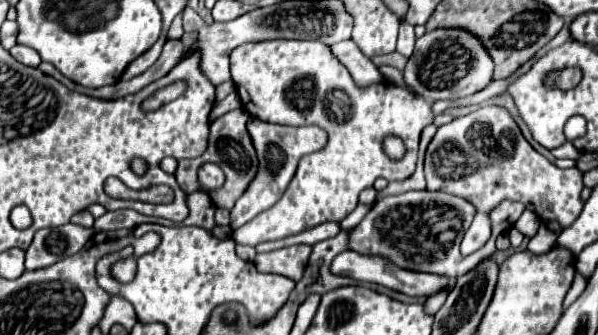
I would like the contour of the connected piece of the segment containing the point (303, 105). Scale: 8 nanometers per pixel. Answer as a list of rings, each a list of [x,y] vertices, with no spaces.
[[[269,40],[269,42],[257,42],[257,44],[243,44],[239,50],[233,52],[231,56],[231,78],[237,82],[237,66],[253,66],[253,54],[261,52],[261,62],[259,62],[259,78],[251,80],[251,96],[243,98],[243,108],[271,124],[289,124],[289,126],[305,126],[305,124],[317,124],[325,130],[329,130],[329,142],[323,150],[307,154],[301,158],[299,168],[281,196],[281,200],[271,206],[269,210],[257,214],[249,224],[237,228],[233,232],[233,240],[237,244],[261,244],[267,240],[279,240],[289,234],[297,234],[301,230],[313,228],[323,222],[339,222],[345,218],[355,206],[357,206],[357,196],[365,190],[371,188],[377,178],[385,178],[387,182],[393,180],[405,180],[409,178],[415,170],[413,166],[385,166],[385,158],[381,158],[381,150],[394,160],[403,157],[405,146],[407,150],[419,150],[419,138],[423,128],[407,128],[401,126],[401,86],[389,84],[389,86],[367,86],[359,88],[355,86],[351,74],[331,56],[329,46],[323,46],[321,42],[303,42],[303,40]]]

